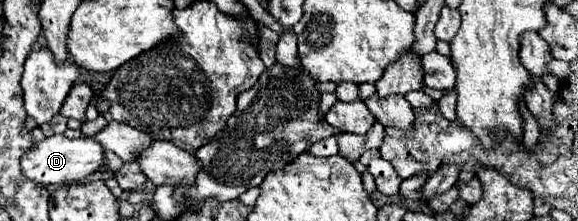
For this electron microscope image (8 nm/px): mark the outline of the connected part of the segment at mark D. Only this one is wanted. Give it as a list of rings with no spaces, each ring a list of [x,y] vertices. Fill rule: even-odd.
[[[62,134],[48,136],[40,144],[34,144],[26,150],[22,156],[22,174],[32,180],[38,186],[50,186],[50,184],[66,184],[72,180],[80,180],[92,172],[96,172],[100,166],[104,166],[104,148],[90,140],[90,138],[78,138],[70,140]]]

